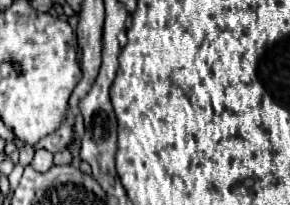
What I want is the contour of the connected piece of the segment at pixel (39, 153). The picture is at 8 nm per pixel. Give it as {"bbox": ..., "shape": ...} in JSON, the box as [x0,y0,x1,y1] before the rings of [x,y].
{"bbox":[31,150,53,172],"shape":[[[35,150],[35,158],[33,158],[31,166],[37,172],[47,172],[53,166],[53,154],[49,150]]]}

